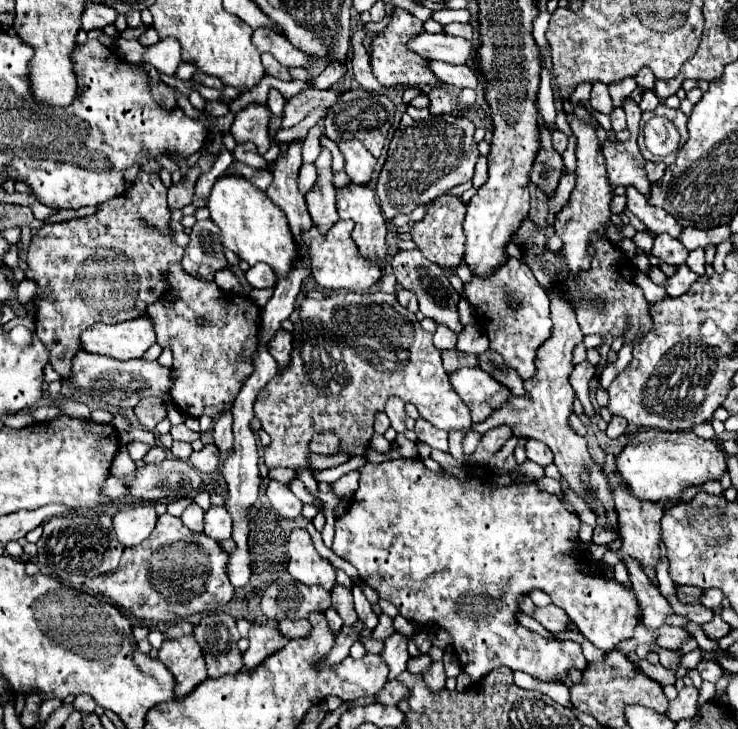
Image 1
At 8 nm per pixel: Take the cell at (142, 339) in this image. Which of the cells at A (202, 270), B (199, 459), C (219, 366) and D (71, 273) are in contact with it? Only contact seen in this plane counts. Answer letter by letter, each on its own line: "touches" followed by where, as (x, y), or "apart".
A: apart
B: apart
C: touches (152, 326)
D: touches (105, 323)

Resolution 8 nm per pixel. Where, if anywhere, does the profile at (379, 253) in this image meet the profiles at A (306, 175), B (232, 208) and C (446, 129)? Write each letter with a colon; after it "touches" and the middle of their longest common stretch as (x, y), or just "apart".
A: apart
B: apart
C: touches (380, 205)

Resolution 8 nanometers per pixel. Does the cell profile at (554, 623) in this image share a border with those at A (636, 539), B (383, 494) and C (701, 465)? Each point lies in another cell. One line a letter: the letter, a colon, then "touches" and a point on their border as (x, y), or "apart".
A: apart
B: touches (563, 611)
C: apart

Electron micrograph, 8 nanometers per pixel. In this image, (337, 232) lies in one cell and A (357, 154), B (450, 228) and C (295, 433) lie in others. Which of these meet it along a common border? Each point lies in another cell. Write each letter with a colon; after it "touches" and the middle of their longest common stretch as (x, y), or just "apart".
A: apart
B: apart
C: touches (350, 290)

